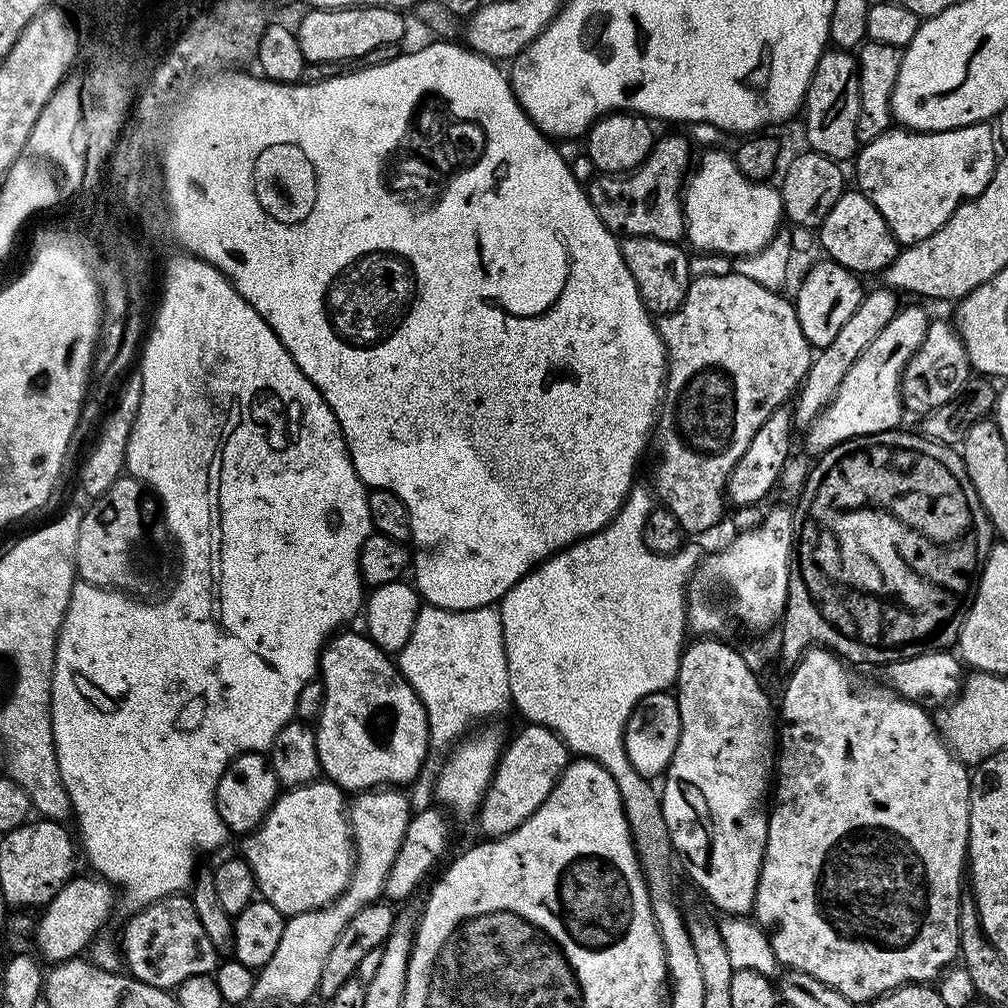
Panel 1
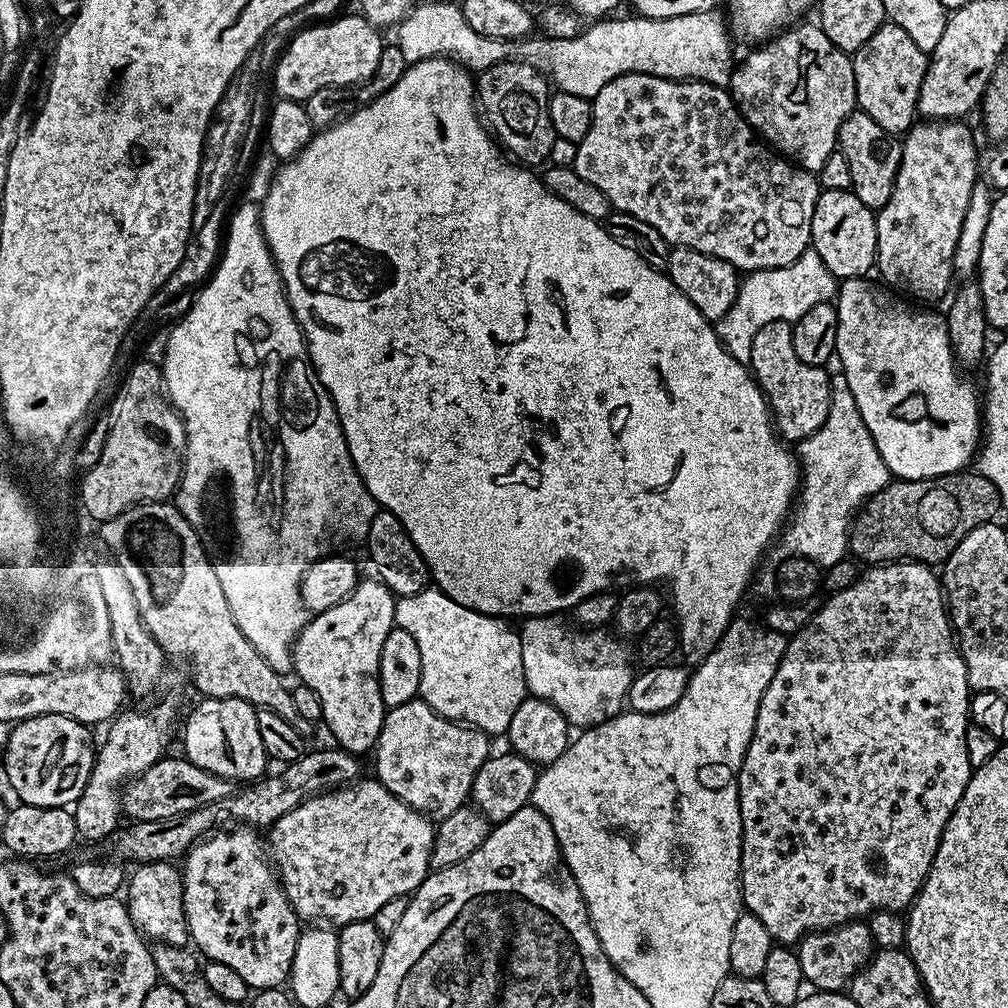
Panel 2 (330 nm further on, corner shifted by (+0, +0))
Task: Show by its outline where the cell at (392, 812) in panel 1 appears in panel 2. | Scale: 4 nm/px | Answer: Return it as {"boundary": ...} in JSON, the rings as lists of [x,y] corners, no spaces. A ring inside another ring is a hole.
{"boundary":[[[417,698],[410,702],[402,702],[402,706],[394,706],[384,713],[382,730],[378,734],[374,749],[374,757],[376,756],[374,776],[382,786],[386,786],[386,790],[390,790],[390,794],[406,802],[406,806],[422,813],[433,822],[439,822],[450,818],[454,810],[469,803],[474,774],[490,755],[488,744],[490,737],[487,734],[478,732],[471,726],[442,718],[425,700]]]}

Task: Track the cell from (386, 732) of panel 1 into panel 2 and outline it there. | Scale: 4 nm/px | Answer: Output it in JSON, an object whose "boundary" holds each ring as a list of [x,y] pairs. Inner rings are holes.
{"boundary":[[[361,579],[338,606],[315,613],[292,646],[292,667],[299,683],[308,684],[322,702],[322,720],[328,723],[339,747],[357,754],[371,753],[382,730],[386,711],[380,693],[380,655],[386,634],[396,623],[397,597],[379,579]]]}

